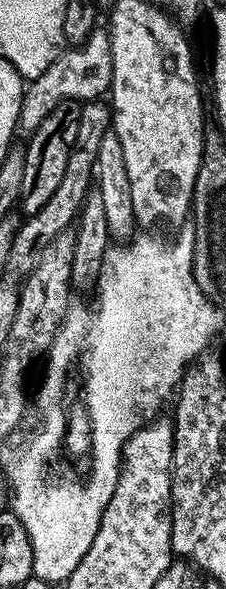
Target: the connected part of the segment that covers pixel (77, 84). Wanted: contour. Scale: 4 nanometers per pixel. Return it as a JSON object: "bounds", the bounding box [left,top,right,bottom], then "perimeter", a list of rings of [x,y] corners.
{"bounds":[18,28,113,134],"perimeter":[[[96,28],[90,33],[84,44],[62,51],[55,62],[39,78],[26,85],[21,97],[20,118],[18,120],[20,131],[32,134],[49,113],[63,101],[94,101],[102,97],[101,94],[105,93],[106,95],[112,87],[113,68],[109,31],[105,28]]]}

